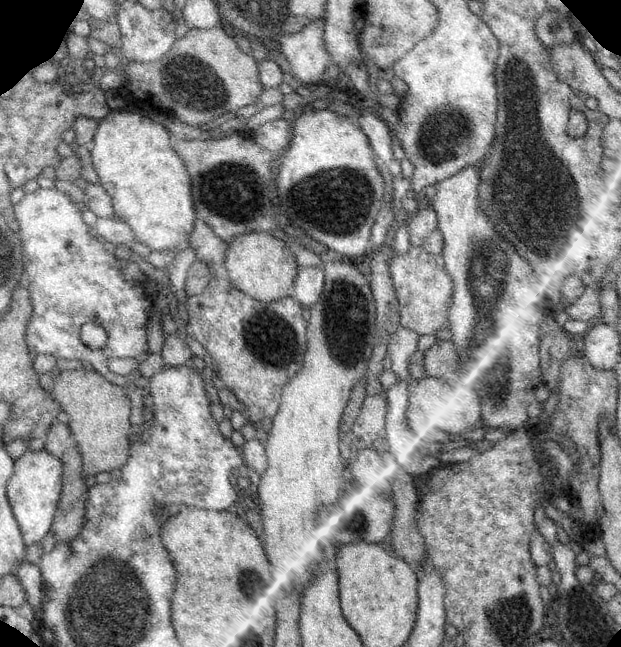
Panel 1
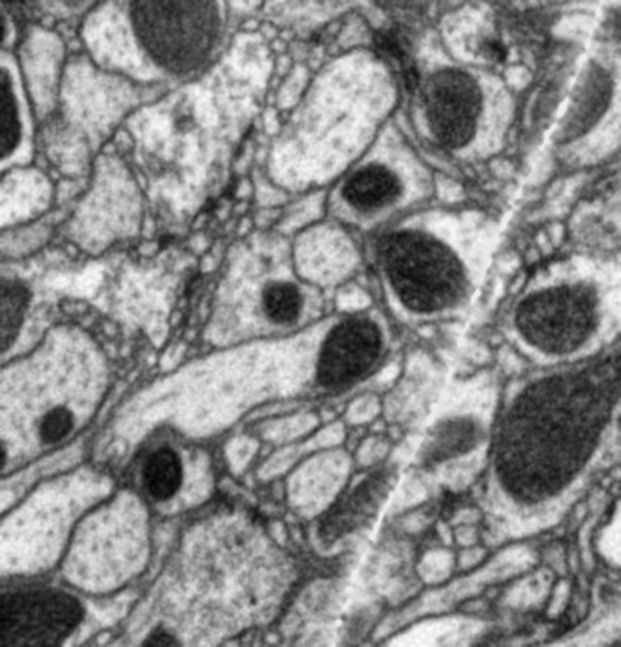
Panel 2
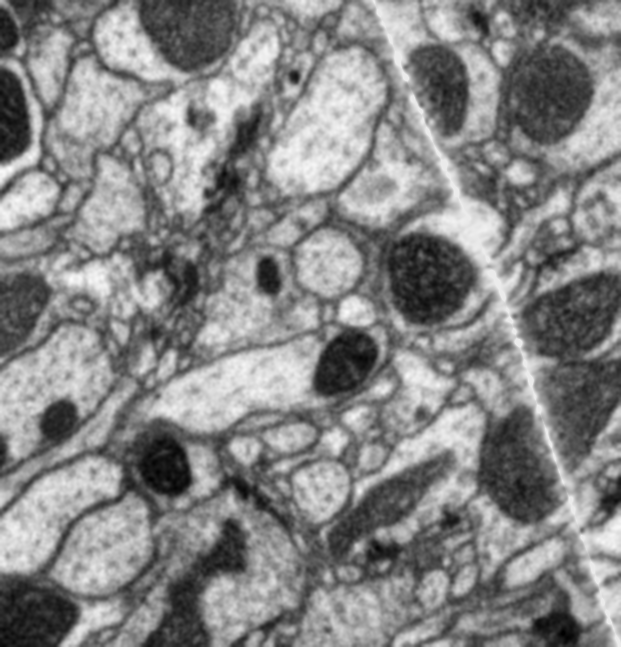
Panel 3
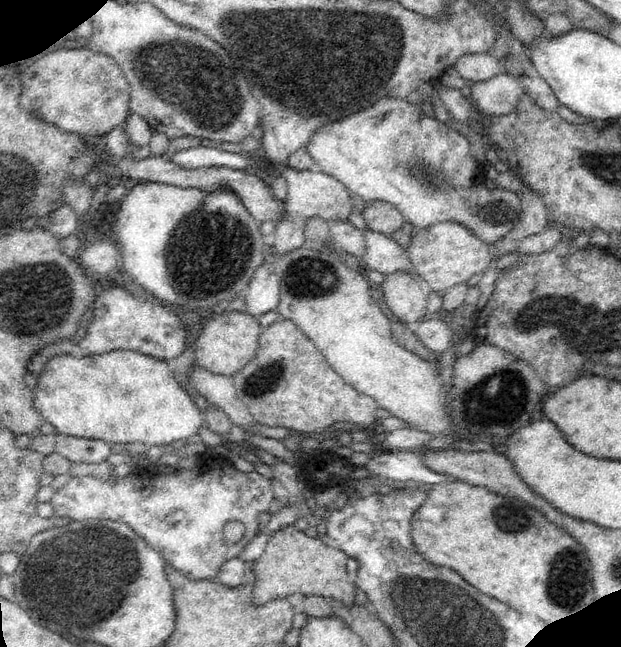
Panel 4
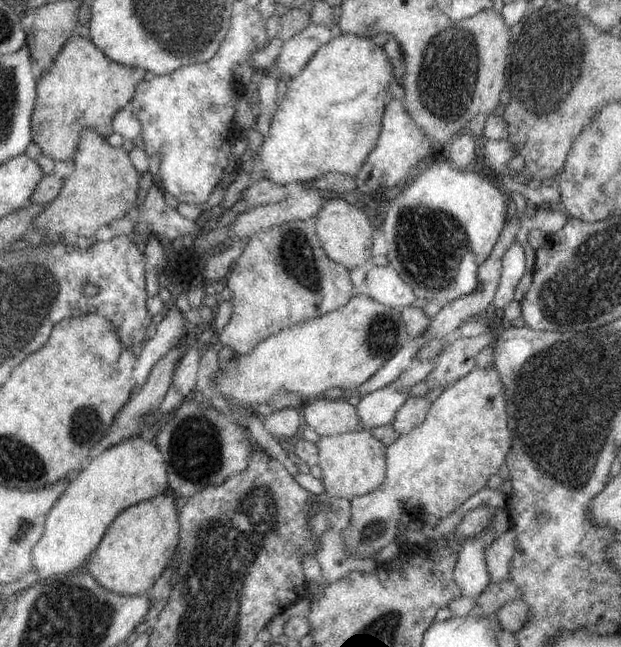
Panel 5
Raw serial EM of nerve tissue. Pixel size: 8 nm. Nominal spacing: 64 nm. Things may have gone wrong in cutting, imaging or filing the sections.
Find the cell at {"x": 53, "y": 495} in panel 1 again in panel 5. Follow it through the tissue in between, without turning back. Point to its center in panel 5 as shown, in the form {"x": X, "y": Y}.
{"x": 10, "y": 187}

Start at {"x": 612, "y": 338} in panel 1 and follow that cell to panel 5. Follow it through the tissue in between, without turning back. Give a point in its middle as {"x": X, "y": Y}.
{"x": 471, "y": 574}

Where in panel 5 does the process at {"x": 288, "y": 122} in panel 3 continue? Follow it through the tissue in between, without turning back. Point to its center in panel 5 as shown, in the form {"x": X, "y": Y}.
{"x": 331, "y": 122}

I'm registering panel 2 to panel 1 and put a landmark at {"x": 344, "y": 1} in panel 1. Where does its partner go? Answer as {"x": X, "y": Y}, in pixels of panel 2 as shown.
{"x": 608, "y": 172}

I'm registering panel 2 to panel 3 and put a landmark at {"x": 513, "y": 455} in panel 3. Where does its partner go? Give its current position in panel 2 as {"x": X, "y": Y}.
{"x": 514, "y": 438}

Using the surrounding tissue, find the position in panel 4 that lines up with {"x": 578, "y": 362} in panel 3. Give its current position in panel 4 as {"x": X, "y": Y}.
{"x": 232, "y": 61}

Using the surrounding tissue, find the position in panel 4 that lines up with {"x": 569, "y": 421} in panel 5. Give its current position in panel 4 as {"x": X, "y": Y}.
{"x": 347, "y": 52}

